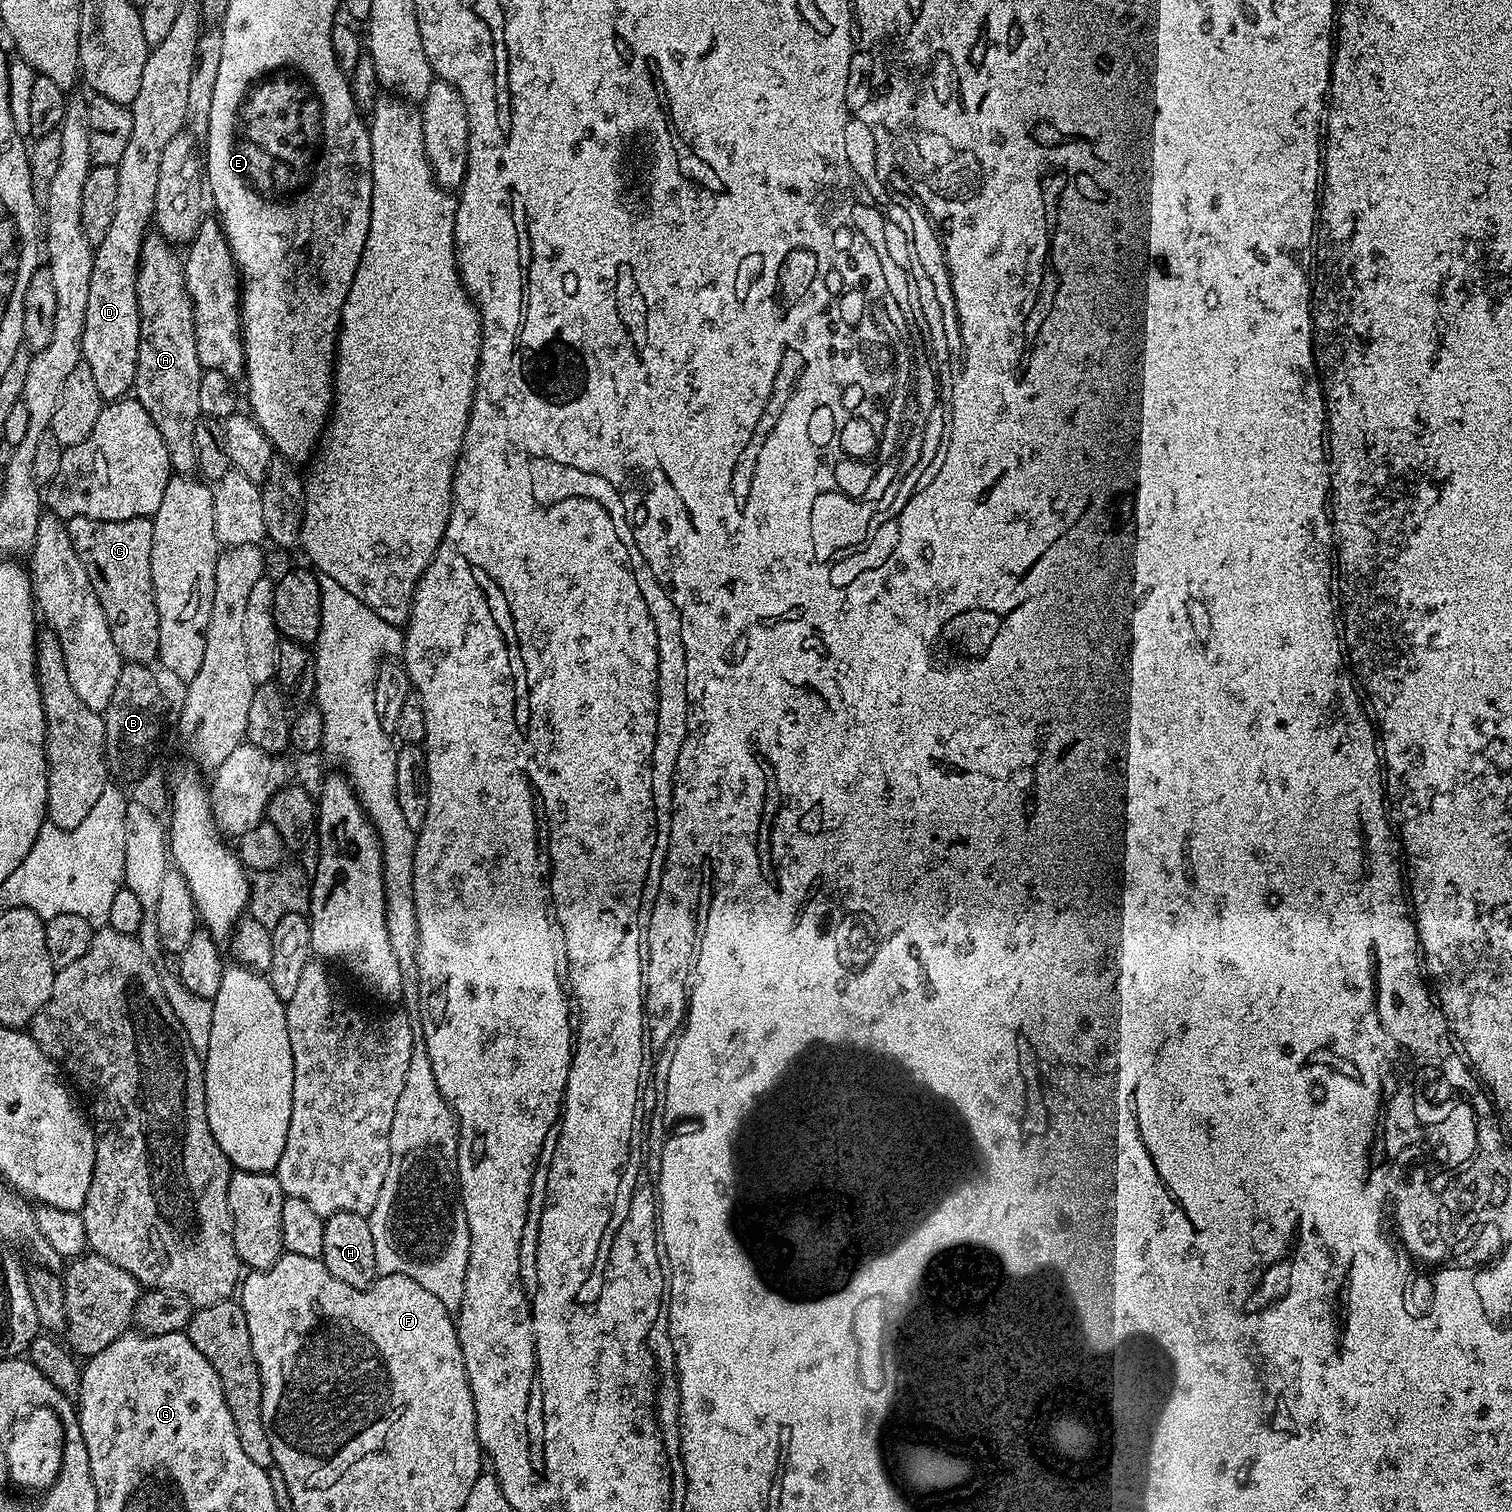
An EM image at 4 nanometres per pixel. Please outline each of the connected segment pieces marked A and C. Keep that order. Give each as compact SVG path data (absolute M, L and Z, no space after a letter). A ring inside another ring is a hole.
M149 234L140 247L140 265L136 275L138 290L138 310L140 311L140 349L136 363L136 383L134 398L146 406L146 414L158 426L162 442L166 442L166 454L170 454L173 473L192 474L197 471L196 451L194 450L194 426L200 421L201 411L198 406L198 382L200 381L200 359L194 330L192 299L186 290L184 281L184 260L177 249L165 236Z
M79 516L66 523L74 554L78 554L78 562L82 562L90 578L102 606L102 614L106 614L114 646L127 663L151 665L160 655L158 606L150 574L150 550L154 538L151 519L143 516L122 522L106 522Z

